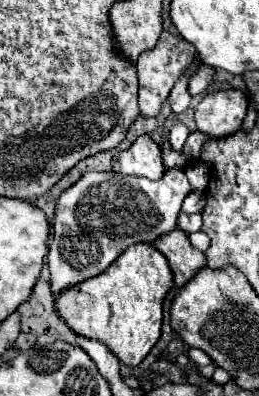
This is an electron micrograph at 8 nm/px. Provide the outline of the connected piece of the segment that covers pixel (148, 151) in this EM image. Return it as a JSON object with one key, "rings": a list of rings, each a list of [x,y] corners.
{"rings":[[[143,135],[127,151],[121,151],[115,155],[113,171],[121,175],[161,179],[165,173],[161,147],[151,137]]]}

